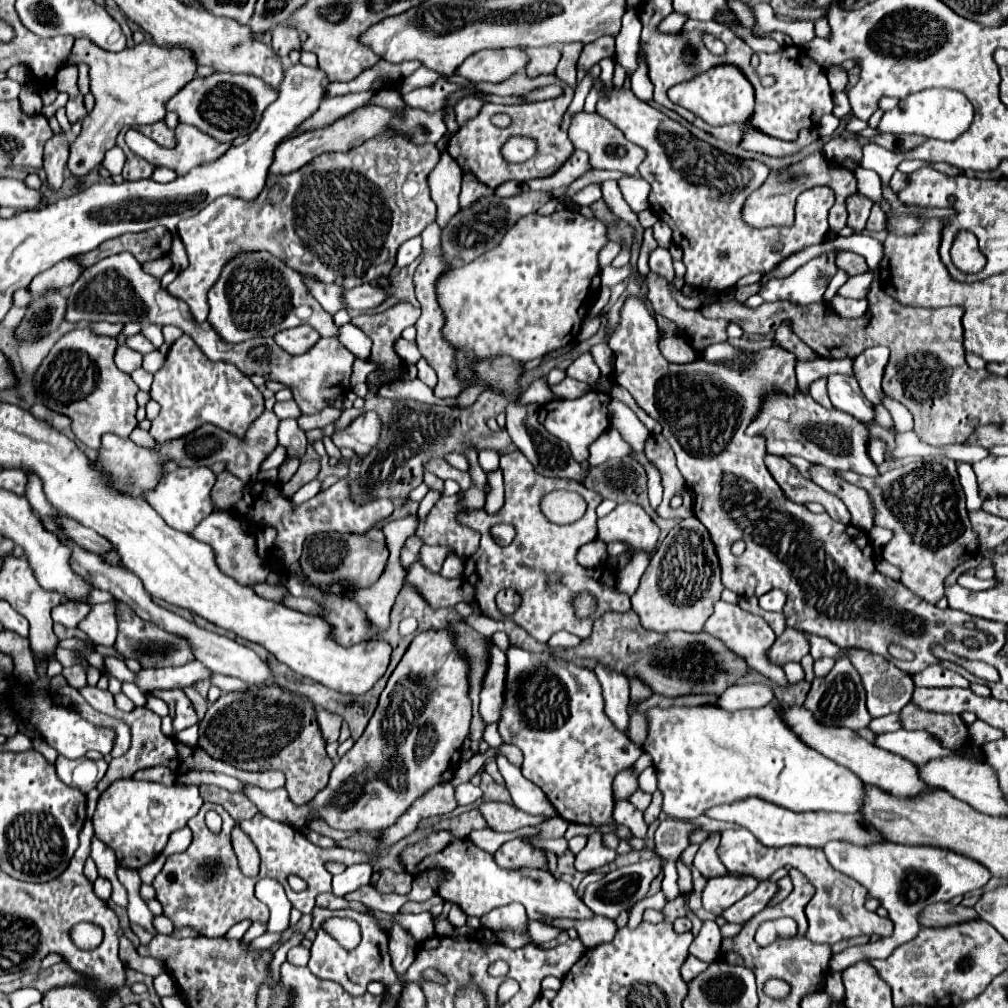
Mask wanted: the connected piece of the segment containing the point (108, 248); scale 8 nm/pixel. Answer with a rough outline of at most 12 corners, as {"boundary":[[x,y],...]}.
{"boundary":[[169,230],[123,234],[77,256],[89,268],[105,254],[131,252],[139,262],[165,256]]}

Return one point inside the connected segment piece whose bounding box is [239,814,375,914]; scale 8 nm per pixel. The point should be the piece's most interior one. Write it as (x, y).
(284, 851)

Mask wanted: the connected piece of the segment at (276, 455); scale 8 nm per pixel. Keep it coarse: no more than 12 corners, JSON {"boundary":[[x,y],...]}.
{"boundary":[[277,446],[261,463],[259,471],[279,467],[286,449]]}

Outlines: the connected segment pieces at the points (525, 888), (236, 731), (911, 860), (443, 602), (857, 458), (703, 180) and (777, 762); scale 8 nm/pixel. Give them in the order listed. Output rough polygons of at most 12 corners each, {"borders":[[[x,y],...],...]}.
{"borders":[[[439,830],[403,850],[417,876],[435,854],[439,896],[467,916],[519,902],[527,918],[593,912],[545,870],[499,868]],[[277,684],[221,694],[199,748],[281,770],[293,804],[333,762],[315,706]],[[831,840],[833,868],[889,910],[895,930],[831,956],[831,970],[889,958],[927,904],[987,884],[989,870],[935,846]],[[419,562],[407,568],[433,608],[475,602],[473,584],[441,578]],[[799,388],[765,396],[747,434],[767,454],[879,474],[869,430]],[[613,88],[597,112],[647,156],[651,210],[685,284],[821,244],[833,190],[799,194],[791,226],[741,208],[767,178]],[[767,704],[647,710],[663,812],[859,812]]]}

